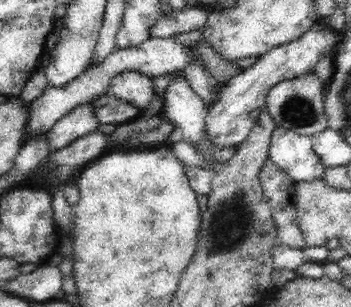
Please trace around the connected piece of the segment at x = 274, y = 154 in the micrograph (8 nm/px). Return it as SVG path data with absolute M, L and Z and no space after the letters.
M275 128L270 143L270 161L296 182L311 182L325 174L327 168L315 155L312 137L309 135L297 134L286 128Z

